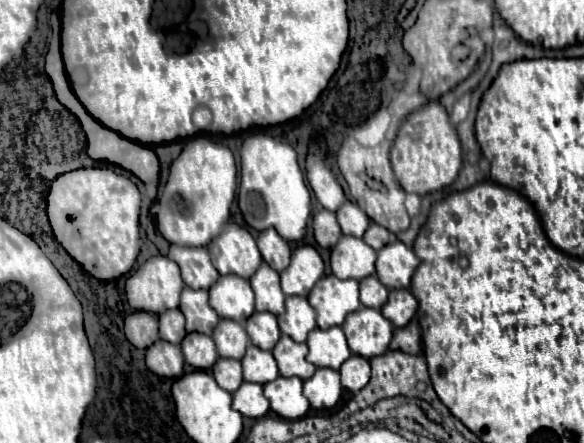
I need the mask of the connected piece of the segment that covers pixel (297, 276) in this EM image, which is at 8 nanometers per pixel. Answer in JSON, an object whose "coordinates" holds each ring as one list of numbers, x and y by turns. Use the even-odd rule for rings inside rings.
{"coordinates":[[298,246,292,252,290,266,280,274,282,292,286,296,308,296,324,274,324,262,312,246]]}

